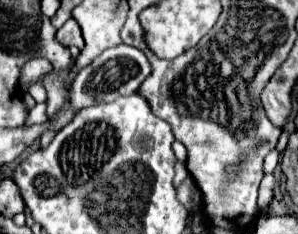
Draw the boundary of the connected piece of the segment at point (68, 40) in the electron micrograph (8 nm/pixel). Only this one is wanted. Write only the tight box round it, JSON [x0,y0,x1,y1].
[56,18,84,48]

